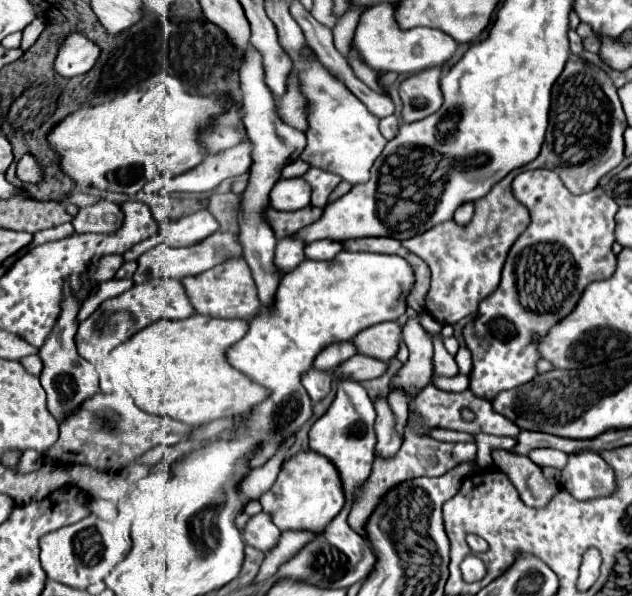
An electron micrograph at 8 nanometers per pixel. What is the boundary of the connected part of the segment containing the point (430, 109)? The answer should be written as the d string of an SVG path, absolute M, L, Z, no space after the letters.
M428 68L424 72L412 74L400 82L402 100L402 120L416 122L434 114L442 104L440 92L440 68Z

